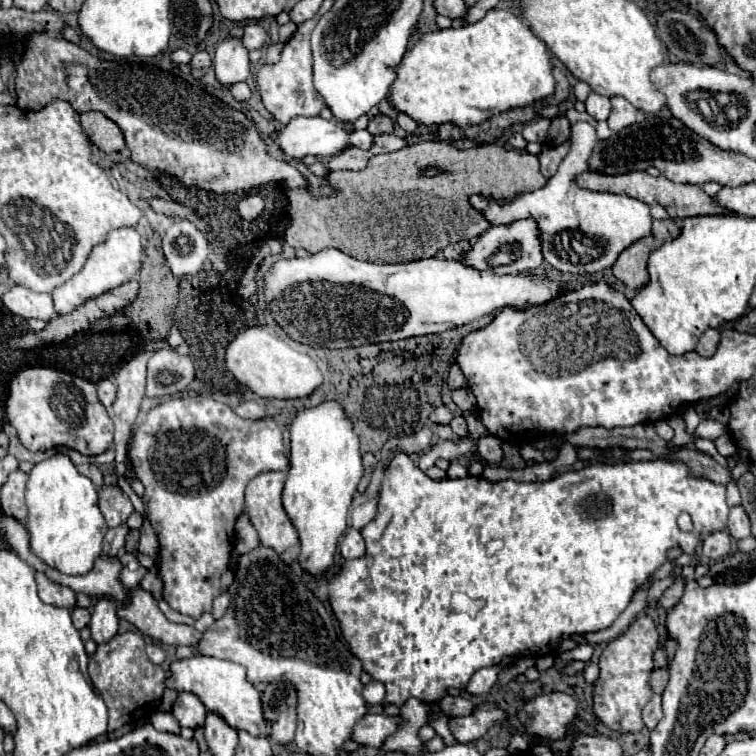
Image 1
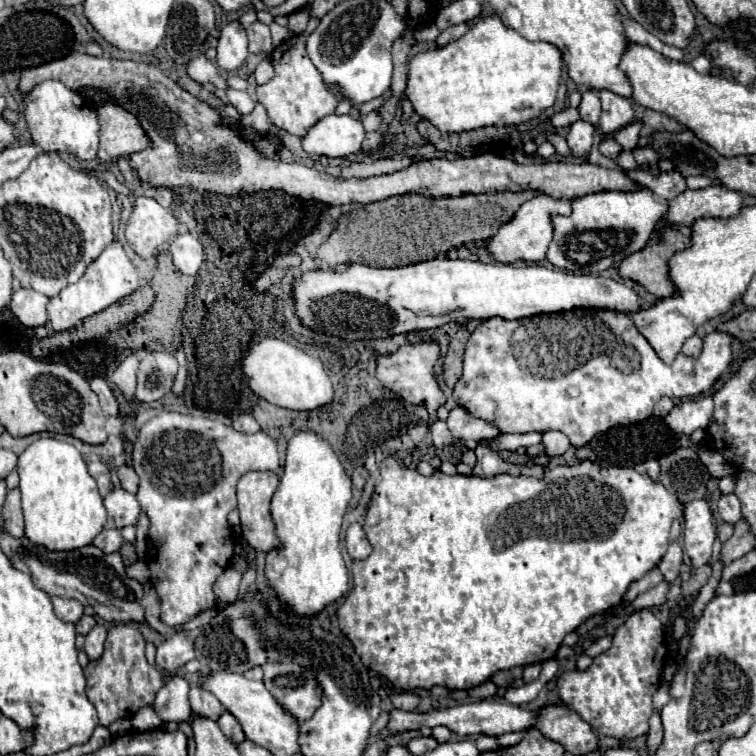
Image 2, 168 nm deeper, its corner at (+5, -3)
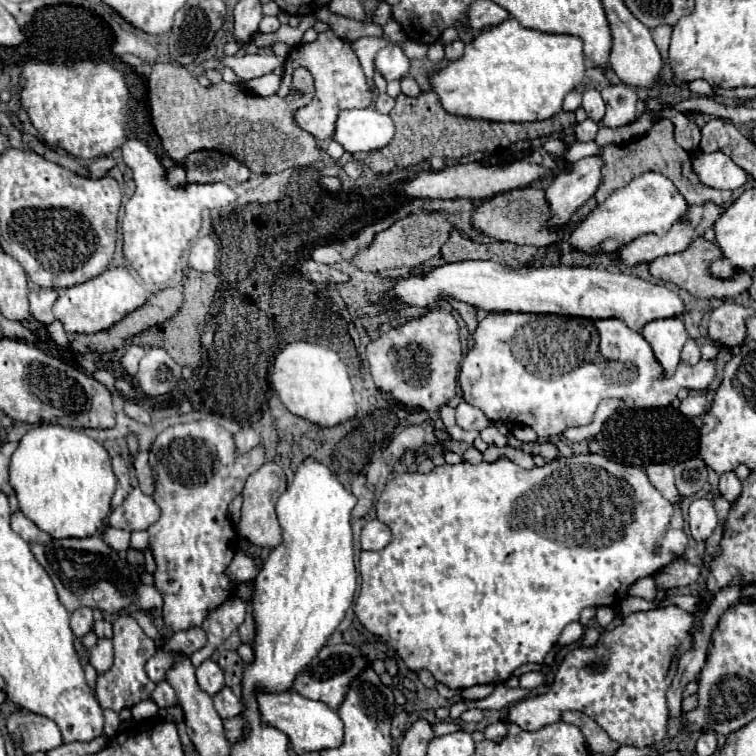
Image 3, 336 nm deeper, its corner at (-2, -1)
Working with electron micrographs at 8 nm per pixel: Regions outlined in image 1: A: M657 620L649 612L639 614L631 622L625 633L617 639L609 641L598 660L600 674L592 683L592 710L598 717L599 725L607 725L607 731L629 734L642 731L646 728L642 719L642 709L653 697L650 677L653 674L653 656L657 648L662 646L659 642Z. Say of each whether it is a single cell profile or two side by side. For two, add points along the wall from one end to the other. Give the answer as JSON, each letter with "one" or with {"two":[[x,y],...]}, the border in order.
{"A":"one"}

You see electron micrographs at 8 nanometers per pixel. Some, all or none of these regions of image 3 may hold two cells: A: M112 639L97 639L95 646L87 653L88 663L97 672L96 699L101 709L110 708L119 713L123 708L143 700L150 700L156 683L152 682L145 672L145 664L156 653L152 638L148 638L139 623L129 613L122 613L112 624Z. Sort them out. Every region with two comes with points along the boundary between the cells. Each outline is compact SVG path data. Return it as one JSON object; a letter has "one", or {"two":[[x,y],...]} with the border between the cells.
{"A":{"two":[[112,639],[112,665],[107,671],[97,675]]}}

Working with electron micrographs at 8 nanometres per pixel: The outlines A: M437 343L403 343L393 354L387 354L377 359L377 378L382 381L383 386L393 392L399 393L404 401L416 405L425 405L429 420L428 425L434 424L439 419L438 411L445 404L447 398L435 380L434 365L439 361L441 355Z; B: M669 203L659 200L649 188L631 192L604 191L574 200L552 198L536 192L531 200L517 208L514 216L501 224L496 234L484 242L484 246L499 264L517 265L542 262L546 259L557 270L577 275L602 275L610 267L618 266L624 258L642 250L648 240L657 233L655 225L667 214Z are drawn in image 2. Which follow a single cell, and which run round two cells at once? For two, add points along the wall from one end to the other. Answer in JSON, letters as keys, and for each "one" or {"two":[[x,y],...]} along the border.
{"A":"one","B":{"two":[[571,201],[568,215],[554,214],[550,218],[552,236],[545,252],[546,258]]}}

